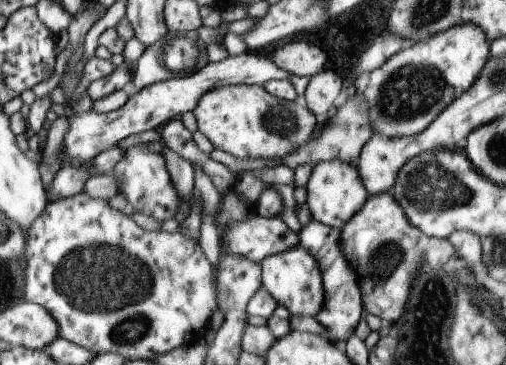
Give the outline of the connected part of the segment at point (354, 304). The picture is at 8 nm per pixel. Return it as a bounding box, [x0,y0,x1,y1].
[298,219,365,346]

